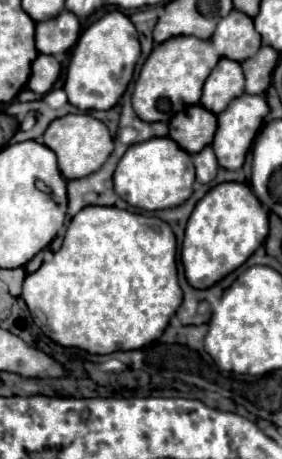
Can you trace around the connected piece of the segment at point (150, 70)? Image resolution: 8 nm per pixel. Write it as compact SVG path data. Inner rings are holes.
M171 37L169 41L155 45L137 79L137 101L133 93L133 109L137 111L137 117L143 121L167 123L175 113L187 109L187 105L197 105L203 93L203 83L217 61L219 53L215 53L211 41L197 37Z

